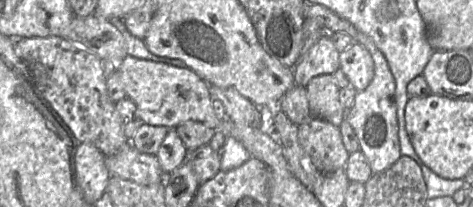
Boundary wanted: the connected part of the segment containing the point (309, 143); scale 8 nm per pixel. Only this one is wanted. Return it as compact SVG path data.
M310 117L298 125L298 140L321 174L345 168L349 153L343 145L339 127Z

